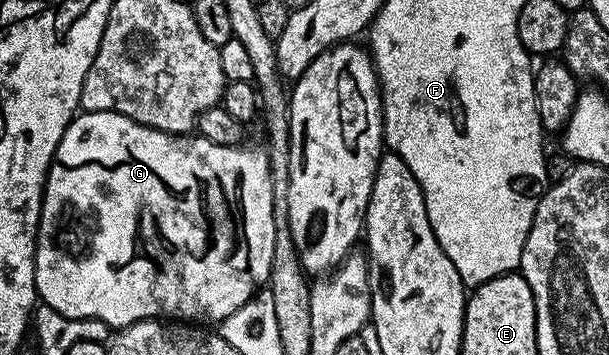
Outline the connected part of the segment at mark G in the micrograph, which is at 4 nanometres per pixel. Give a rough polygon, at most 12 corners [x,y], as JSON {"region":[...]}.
{"region":[[78,114],[40,302],[217,325],[269,278],[269,157]]}

